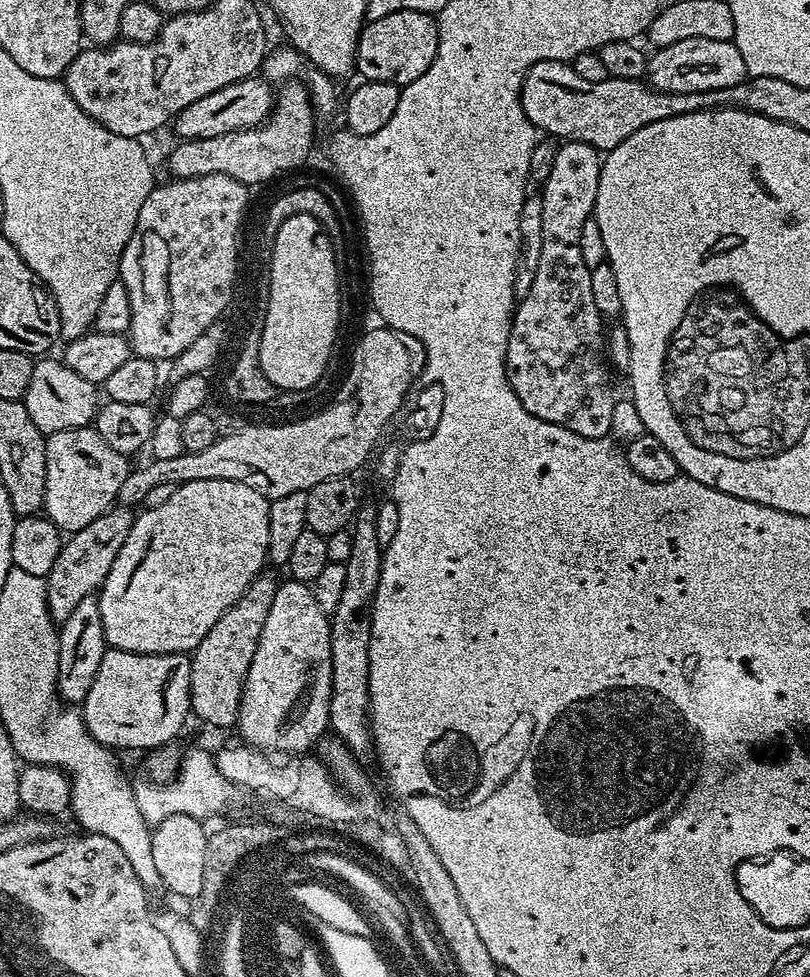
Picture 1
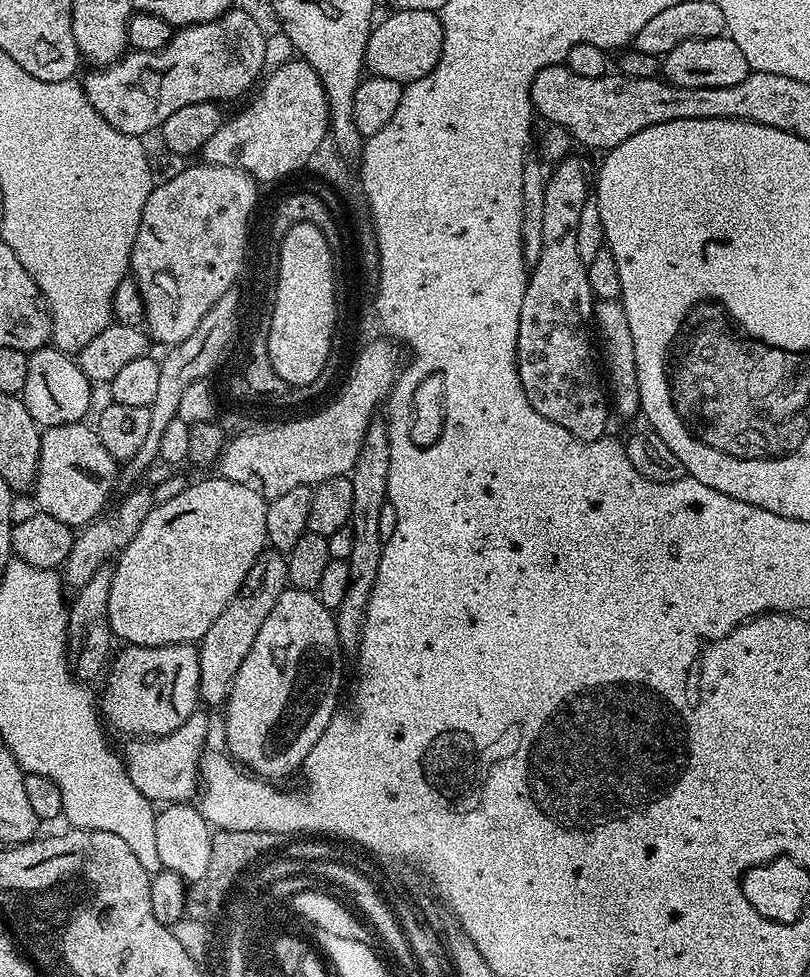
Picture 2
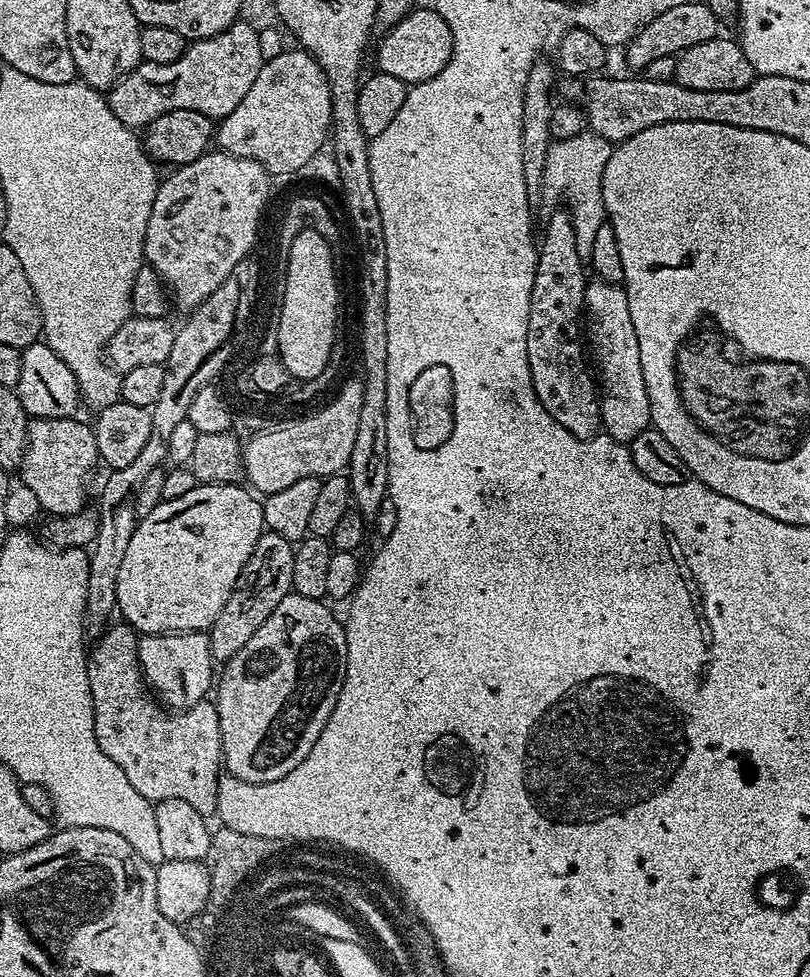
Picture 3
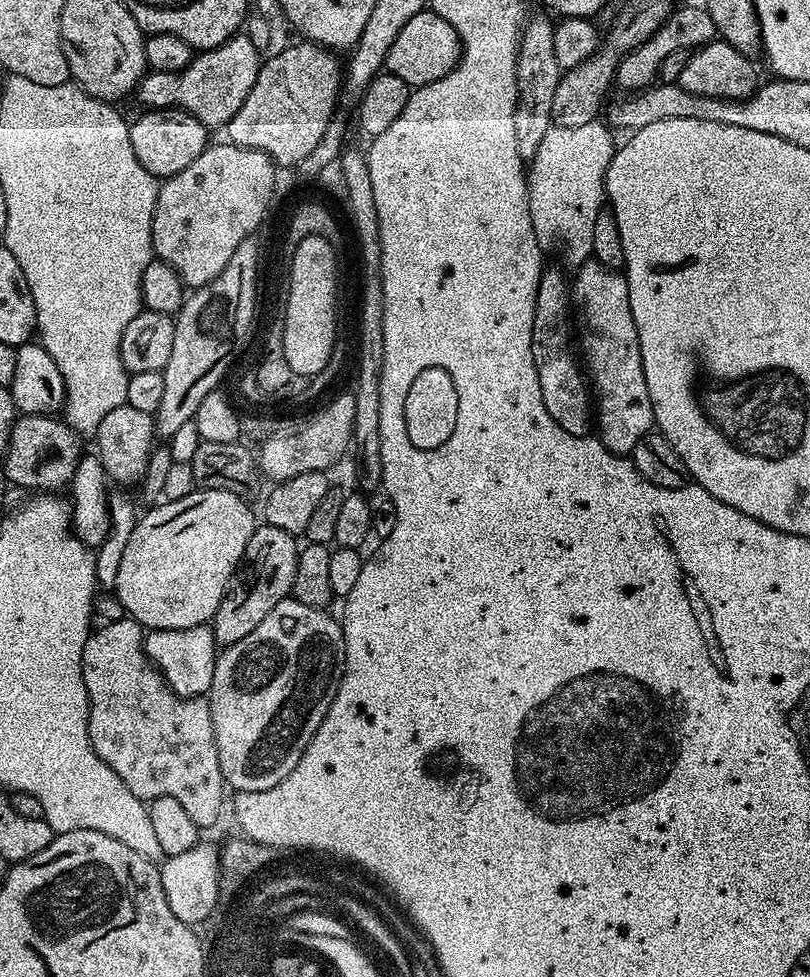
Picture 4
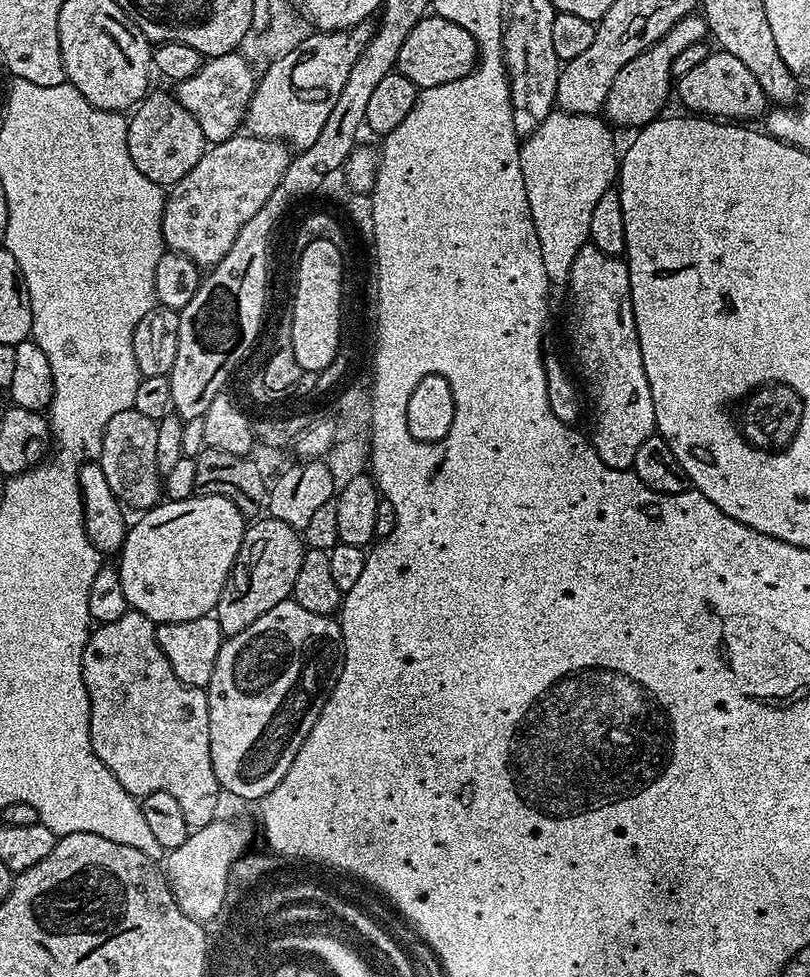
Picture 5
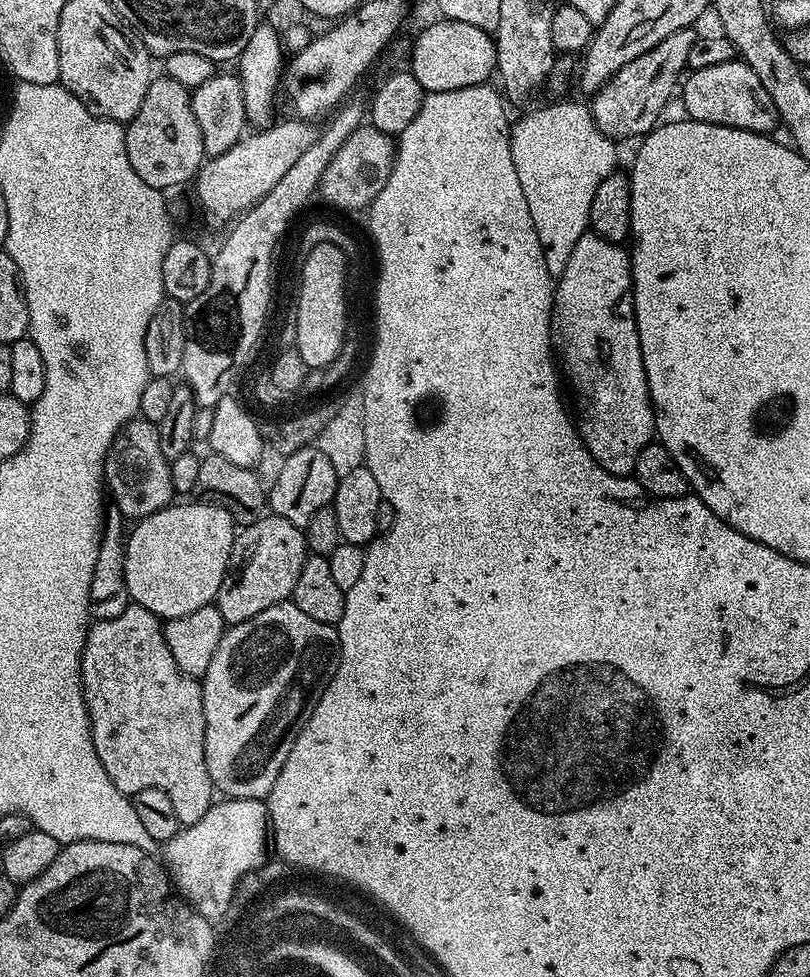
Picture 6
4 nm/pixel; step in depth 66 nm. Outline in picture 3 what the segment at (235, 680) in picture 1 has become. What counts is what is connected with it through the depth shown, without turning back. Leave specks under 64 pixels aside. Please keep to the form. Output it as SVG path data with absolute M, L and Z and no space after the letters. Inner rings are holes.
M267 530L261 534L258 546L254 546L254 554L250 554L246 566L242 566L242 574L230 598L226 598L226 606L222 606L222 614L218 614L208 632L213 661L227 662L234 658L234 654L238 654L238 650L250 642L258 626L262 626L262 622L274 614L274 606L278 606L278 602L282 602L282 598L292 591L295 553L293 541Z

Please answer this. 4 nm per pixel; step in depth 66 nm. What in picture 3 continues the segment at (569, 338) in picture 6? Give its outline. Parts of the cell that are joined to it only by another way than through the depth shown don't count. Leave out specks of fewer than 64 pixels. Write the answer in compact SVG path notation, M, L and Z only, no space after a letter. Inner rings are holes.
M589 279L584 286L584 315L586 321L586 344L590 356L600 363L598 384L602 389L600 402L600 423L603 431L614 440L631 442L650 426L650 398L646 394L646 382L642 378L642 362L638 358L638 334L634 334L634 322L630 322L630 302L623 287L605 280Z

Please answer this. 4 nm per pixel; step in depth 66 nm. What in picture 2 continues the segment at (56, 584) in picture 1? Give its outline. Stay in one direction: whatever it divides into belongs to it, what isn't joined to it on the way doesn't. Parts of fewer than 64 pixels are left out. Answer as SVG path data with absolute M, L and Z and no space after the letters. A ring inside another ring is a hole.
M136 486L125 496L128 497L116 508L116 516L101 514L91 524L85 524L75 533L74 546L62 565L63 575L71 587L73 584L73 589L79 590L82 586L86 586L86 582L94 578L98 569L105 567L113 557L123 552L124 547L134 538L134 534L138 534L138 526L146 522L146 514L150 514L150 510L154 507L152 488Z

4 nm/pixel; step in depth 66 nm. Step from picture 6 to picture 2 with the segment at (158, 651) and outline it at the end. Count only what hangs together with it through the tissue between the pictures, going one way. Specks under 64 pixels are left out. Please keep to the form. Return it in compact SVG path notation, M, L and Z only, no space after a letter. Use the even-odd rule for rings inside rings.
M197 710L191 718L182 722L182 726L178 726L178 730L165 736L132 738L127 743L124 752L122 748L122 759L130 774L130 782L134 782L134 786L138 786L138 790L145 798L165 805L188 802L197 795L200 786L200 762L204 759L205 751L209 747L208 720L203 716L203 711Z

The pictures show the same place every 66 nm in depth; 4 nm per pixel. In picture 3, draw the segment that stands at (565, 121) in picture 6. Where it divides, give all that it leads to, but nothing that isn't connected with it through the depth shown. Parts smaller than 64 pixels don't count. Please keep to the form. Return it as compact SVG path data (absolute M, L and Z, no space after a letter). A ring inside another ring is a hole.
M585 130L574 138L553 141L547 152L545 164L543 195L548 200L563 199L570 209L575 223L575 237L580 260L587 262L594 250L595 235L600 226L606 223L605 202L602 198L602 174L610 160L613 143L596 133Z

